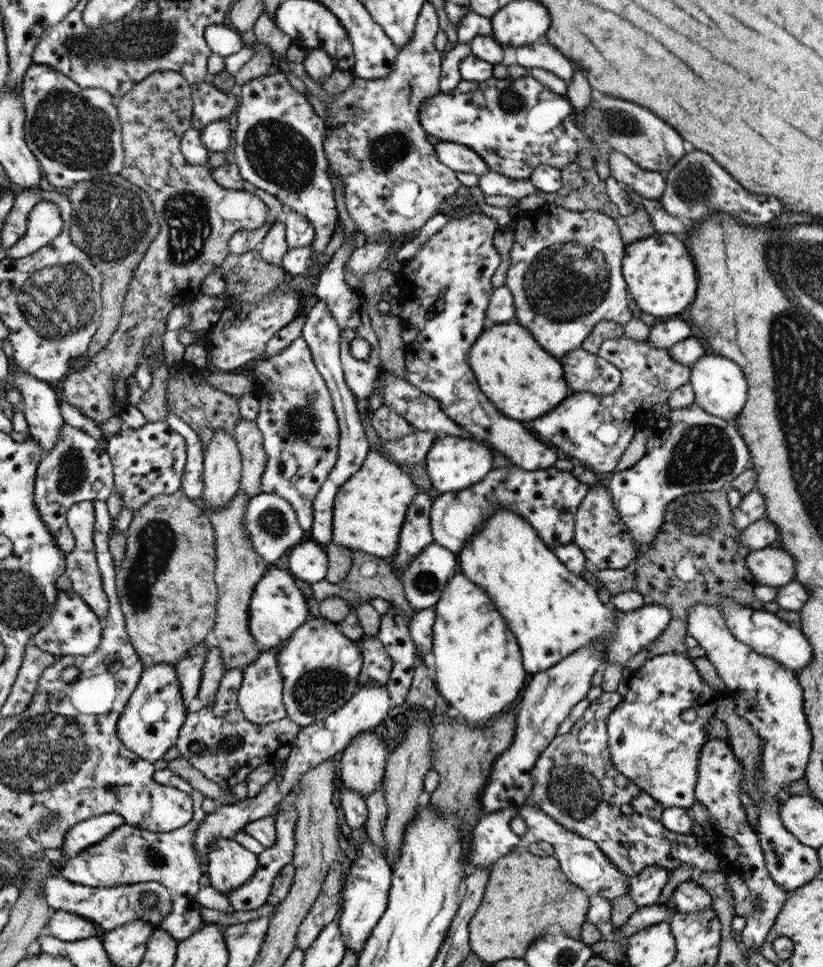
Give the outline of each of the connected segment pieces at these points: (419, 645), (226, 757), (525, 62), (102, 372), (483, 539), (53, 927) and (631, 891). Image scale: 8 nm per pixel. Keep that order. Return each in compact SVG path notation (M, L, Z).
M432 607L417 610L409 624L409 634L414 642L416 658L425 662L425 657L433 650L432 630L436 619L435 610Z
M227 670L217 690L213 707L203 706L197 712L188 712L187 720L183 724L178 742L175 744L175 748L180 751L180 757L188 760L194 768L197 768L206 778L212 779L212 782L215 782L220 788L228 791L239 782L244 781L256 767L282 760L288 756L296 736L302 731L302 728L288 717L273 723L261 724L248 720L238 703L239 688L242 684L243 670Z
M542 40L526 46L514 48L516 51L516 64L529 68L542 68L548 70L552 74L556 74L560 80L568 85L574 76L574 68L572 62L562 58L562 54L556 48L550 48L546 44L542 44Z
M156 71L116 101L122 118L123 152L126 154L119 175L148 194L160 227L143 261L135 269L118 330L98 355L88 358L88 365L84 369L72 371L57 386L62 401L67 400L68 404L82 409L100 425L130 406L127 386L139 368L146 344L151 336L163 335L167 331L167 316L179 304L193 301L202 291L204 279L219 268L230 254L231 236L242 229L260 228L267 220L267 205L258 195L242 189L224 189L214 182L207 165L192 165L182 152L183 135L194 128L194 99L191 91L190 81L179 72Z
M498 507L487 521L480 524L475 535L463 544L458 557L461 573L484 590L488 600L492 600L494 608L504 618L505 624L520 646L522 666L526 673L532 675L552 668L566 656L590 643L600 643L605 648L606 664L620 664L624 668L630 658L638 655L644 647L658 641L670 626L671 613L663 605L649 602L634 612L618 612L615 607L608 608L604 601L600 600L597 589L581 576L570 572L523 516L504 507Z
M53 910L46 931L53 937L59 937L60 940L68 942L101 935L98 926L92 921L63 910Z
M648 866L642 872L630 877L627 895L637 904L638 908L660 905L662 888L669 880L670 871L665 868Z

